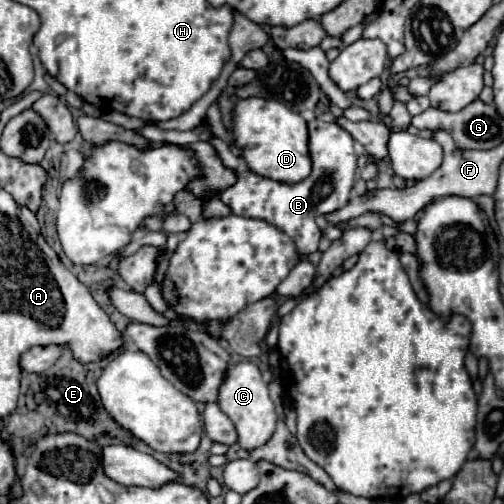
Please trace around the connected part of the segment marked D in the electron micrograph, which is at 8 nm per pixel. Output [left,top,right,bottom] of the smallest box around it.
[233,98,311,182]

